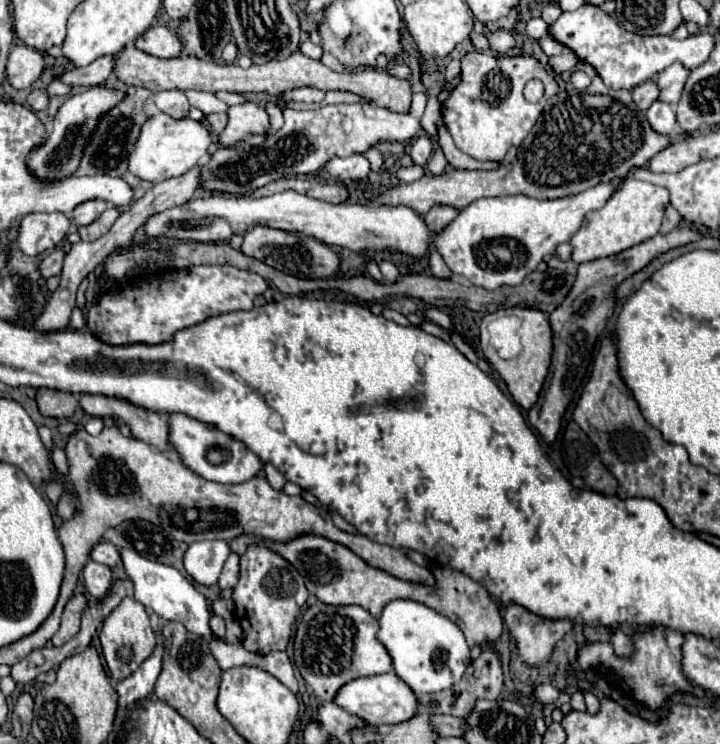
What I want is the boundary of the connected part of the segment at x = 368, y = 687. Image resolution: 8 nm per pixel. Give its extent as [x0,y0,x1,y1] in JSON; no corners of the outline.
[335,672,421,726]

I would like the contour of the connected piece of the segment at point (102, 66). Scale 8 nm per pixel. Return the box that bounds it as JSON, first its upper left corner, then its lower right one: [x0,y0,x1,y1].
[59,56,113,86]

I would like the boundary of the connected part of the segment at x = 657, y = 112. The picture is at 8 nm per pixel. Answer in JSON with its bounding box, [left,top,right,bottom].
[647,100,677,134]

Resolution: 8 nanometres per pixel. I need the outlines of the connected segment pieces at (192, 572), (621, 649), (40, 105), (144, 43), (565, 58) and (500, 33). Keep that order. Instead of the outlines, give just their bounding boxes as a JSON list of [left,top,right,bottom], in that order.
[[185,540,231,586],[610,629,633,656],[27,90,49,112],[135,24,183,58],[549,48,575,74],[489,30,517,54]]

